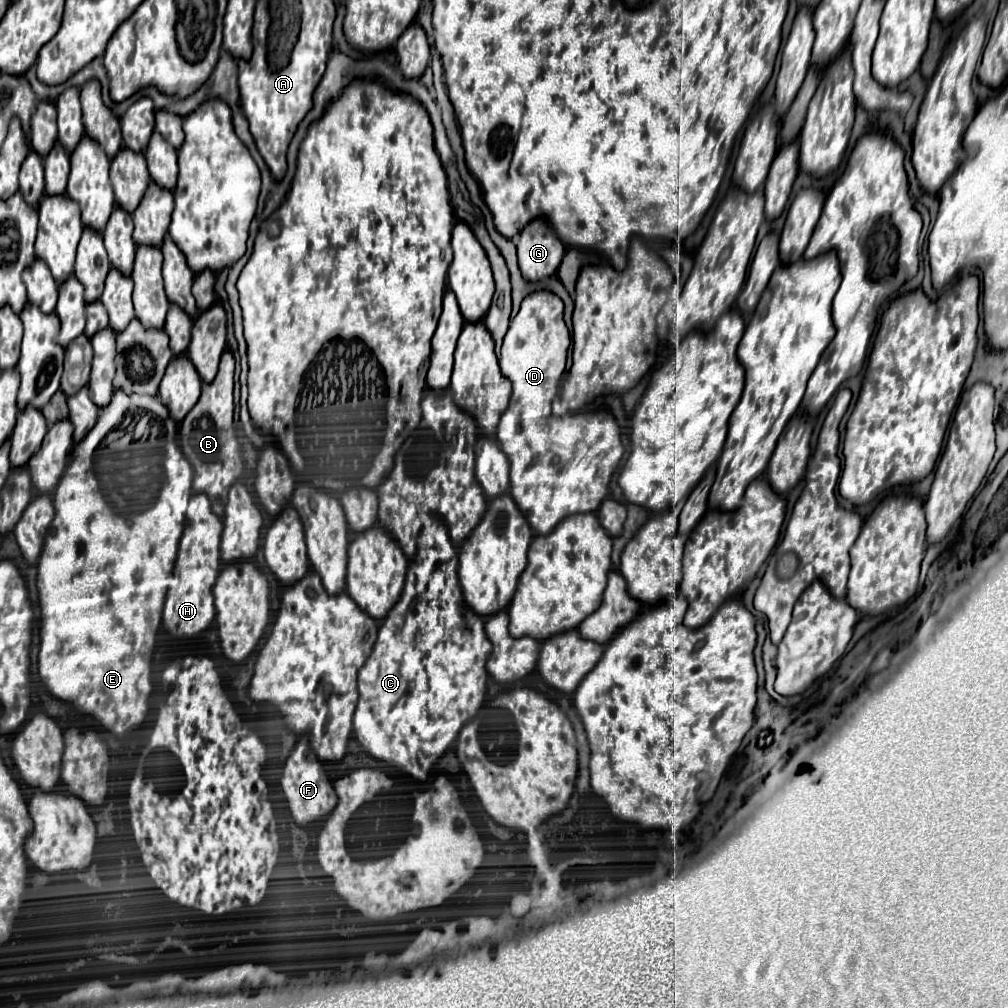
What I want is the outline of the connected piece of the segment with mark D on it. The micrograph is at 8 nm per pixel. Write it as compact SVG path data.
M550 291L530 293L522 301L518 315L510 321L500 351L500 369L502 375L512 383L512 395L506 411L498 421L496 439L502 451L510 459L510 495L514 497L520 511L526 515L530 527L538 535L550 533L568 515L596 511L600 503L606 499L610 477L624 455L620 427L610 411L602 411L602 409L584 411L584 413L572 413L564 417L552 415L552 399L558 393L560 379L566 369L566 353L570 347L570 333L564 325L562 315L564 315L564 305L558 295Z

